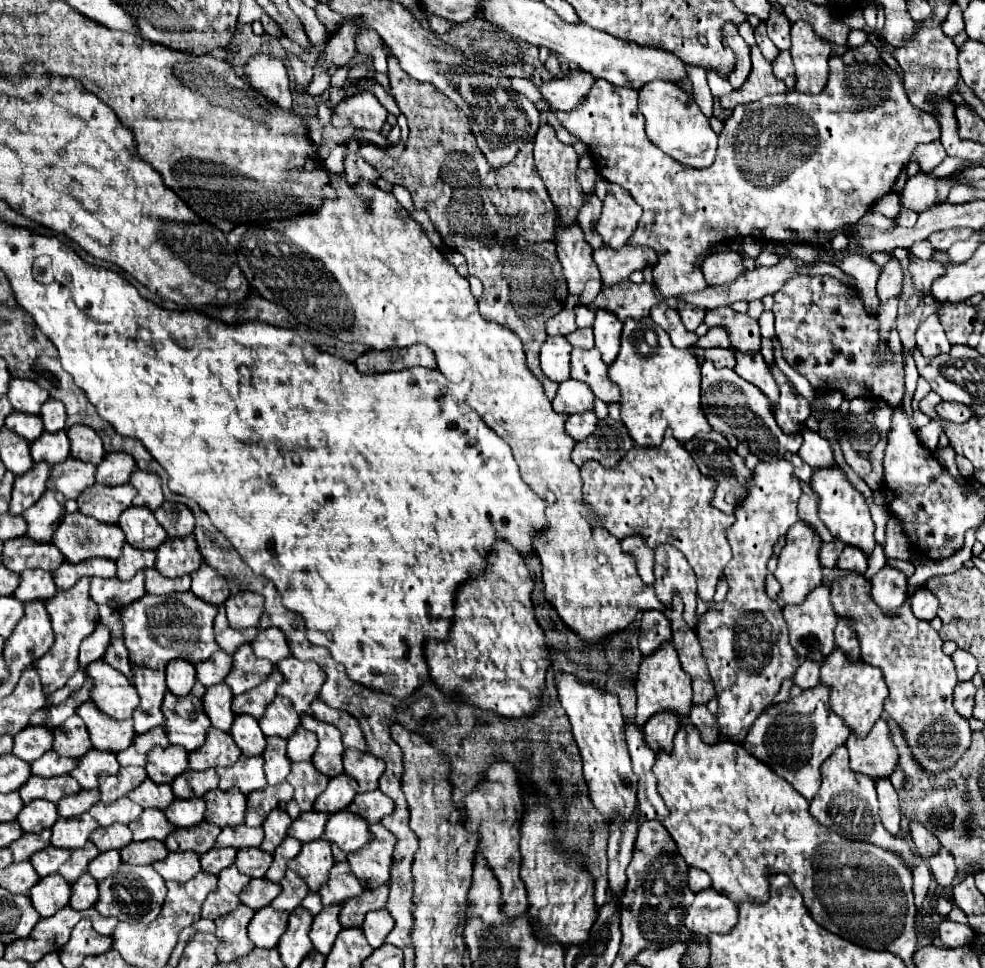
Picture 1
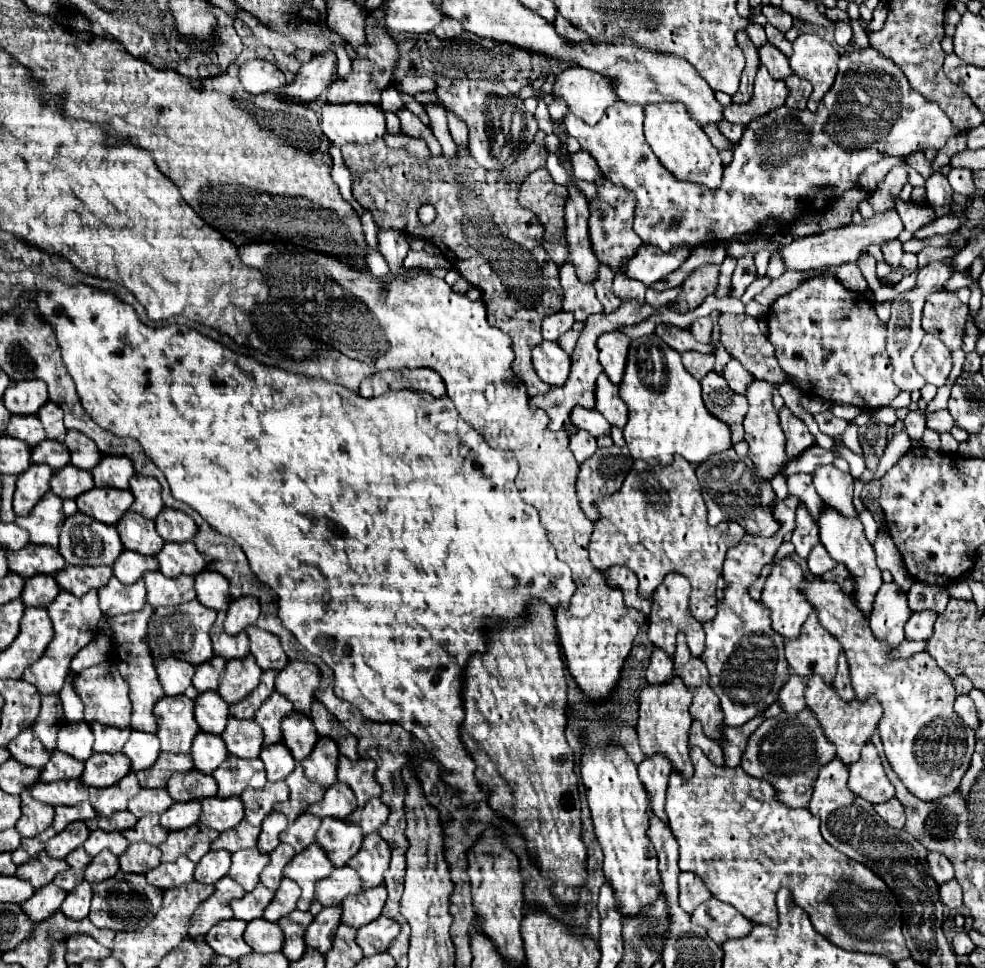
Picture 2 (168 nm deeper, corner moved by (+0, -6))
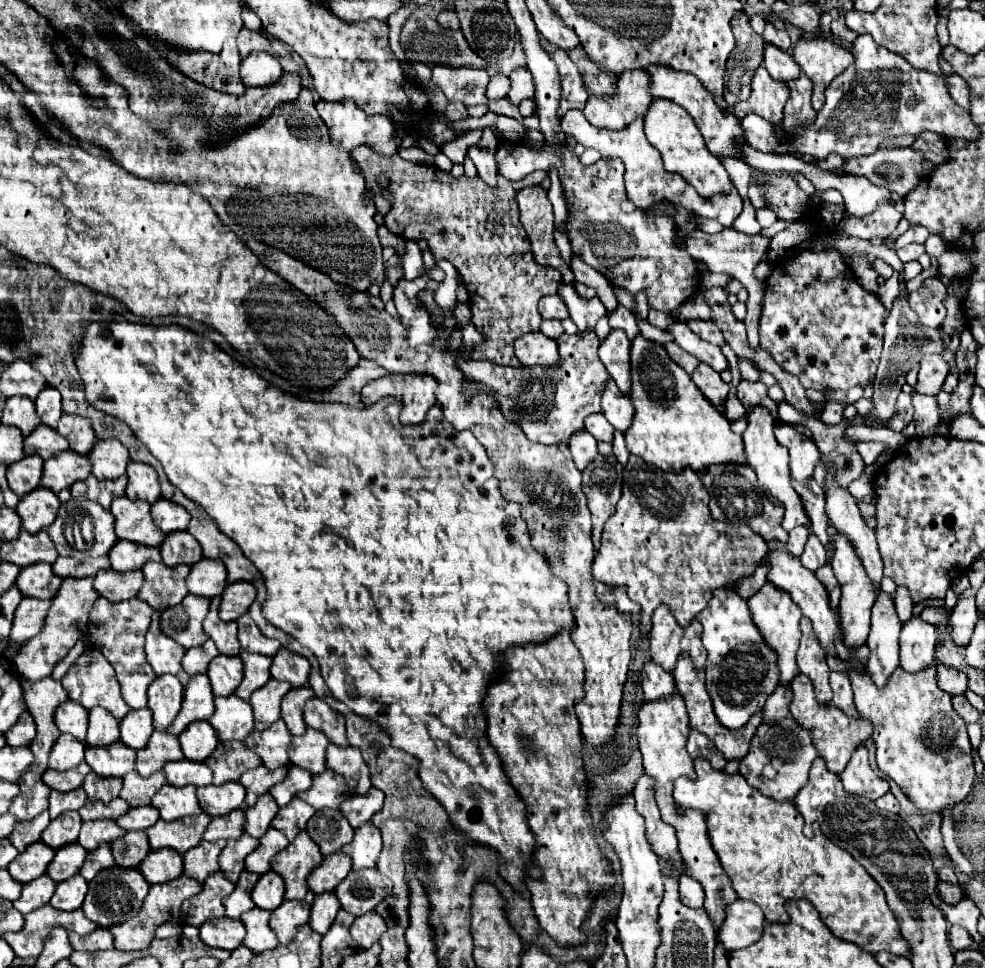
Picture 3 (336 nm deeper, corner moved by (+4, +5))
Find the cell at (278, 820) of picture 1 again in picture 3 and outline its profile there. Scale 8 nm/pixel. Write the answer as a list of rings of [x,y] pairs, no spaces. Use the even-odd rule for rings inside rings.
[[[259,796],[259,800],[251,806],[251,808],[243,808],[245,810],[245,832],[253,838],[261,838],[267,828],[271,826],[271,820],[275,818],[275,814],[279,812],[279,806],[275,804],[273,796]]]

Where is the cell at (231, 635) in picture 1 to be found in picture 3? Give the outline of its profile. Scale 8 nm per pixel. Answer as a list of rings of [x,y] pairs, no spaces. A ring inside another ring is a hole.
[[[219,598],[211,600],[209,612],[203,620],[203,630],[207,632],[207,636],[217,644],[217,650],[225,656],[237,656],[239,654],[239,640],[237,640],[237,624],[231,622],[223,622],[217,616],[217,606],[219,606]]]

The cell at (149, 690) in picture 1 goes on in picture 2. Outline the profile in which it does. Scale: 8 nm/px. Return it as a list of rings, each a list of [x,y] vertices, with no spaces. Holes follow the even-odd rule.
[[[145,605],[143,611],[131,613],[131,615],[117,615],[117,617],[109,617],[109,625],[115,631],[115,639],[113,639],[113,653],[117,655],[117,667],[119,673],[125,677],[125,681],[129,683],[129,697],[133,703],[133,715],[131,715],[131,727],[135,731],[147,731],[147,733],[155,733],[155,715],[153,715],[153,705],[165,695],[163,687],[157,679],[157,671],[151,659],[151,651],[147,645],[147,621],[153,613],[151,605]]]

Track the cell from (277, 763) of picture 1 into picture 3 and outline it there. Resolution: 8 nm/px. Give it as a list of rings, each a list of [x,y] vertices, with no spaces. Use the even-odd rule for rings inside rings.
[[[277,720],[275,724],[271,724],[267,732],[253,730],[251,736],[243,740],[243,744],[247,744],[247,748],[257,752],[263,760],[263,766],[269,770],[289,764],[287,748],[291,744],[291,732],[287,732],[287,726],[283,724],[283,720]]]

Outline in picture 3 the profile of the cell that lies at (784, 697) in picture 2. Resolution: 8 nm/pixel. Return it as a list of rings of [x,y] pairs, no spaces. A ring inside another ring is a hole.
[[[777,686],[775,692],[773,692],[773,694],[767,698],[767,702],[765,702],[765,708],[763,708],[763,722],[773,724],[773,722],[783,720],[783,718],[789,714],[791,696],[793,696],[791,688]]]

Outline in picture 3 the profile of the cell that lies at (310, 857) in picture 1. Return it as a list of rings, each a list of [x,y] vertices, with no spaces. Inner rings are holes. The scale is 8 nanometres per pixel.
[[[303,830],[295,840],[271,860],[271,870],[285,882],[287,900],[303,900],[307,894],[307,876],[323,860],[319,846]]]

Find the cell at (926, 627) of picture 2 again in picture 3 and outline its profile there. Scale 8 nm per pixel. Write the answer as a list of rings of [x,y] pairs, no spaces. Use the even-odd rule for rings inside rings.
[[[919,616],[905,622],[901,630],[901,668],[919,672],[935,664],[935,628]]]

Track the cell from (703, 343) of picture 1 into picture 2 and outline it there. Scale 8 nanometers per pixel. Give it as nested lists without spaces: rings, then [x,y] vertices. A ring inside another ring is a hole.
[[[687,351],[681,355],[683,357],[683,365],[685,369],[695,377],[695,379],[703,379],[709,371],[713,371],[715,367],[715,355],[707,355],[707,353],[699,353],[699,351]]]

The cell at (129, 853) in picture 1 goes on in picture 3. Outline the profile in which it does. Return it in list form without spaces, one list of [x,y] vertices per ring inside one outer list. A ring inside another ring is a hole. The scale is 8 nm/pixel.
[[[143,830],[125,832],[123,836],[119,836],[119,840],[113,840],[109,846],[113,852],[115,864],[121,868],[135,868],[151,850],[147,842],[147,834]]]

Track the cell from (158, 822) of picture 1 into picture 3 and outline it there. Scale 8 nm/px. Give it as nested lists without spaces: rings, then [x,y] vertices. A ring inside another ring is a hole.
[[[143,806],[143,808],[131,808],[127,814],[123,814],[117,824],[125,828],[149,828],[159,820],[159,812],[153,806]]]

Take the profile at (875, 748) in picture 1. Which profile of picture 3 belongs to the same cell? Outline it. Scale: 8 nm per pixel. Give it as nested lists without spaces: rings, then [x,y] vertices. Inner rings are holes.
[[[859,746],[853,752],[847,768],[841,774],[841,782],[849,794],[863,796],[869,800],[877,800],[889,792],[889,784],[871,770],[865,746]]]

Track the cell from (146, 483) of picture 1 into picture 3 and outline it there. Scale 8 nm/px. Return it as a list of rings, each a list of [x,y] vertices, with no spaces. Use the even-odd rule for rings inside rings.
[[[129,462],[127,464],[127,496],[131,500],[145,500],[149,504],[153,504],[155,500],[161,498],[159,494],[159,478],[157,472],[143,462]]]

